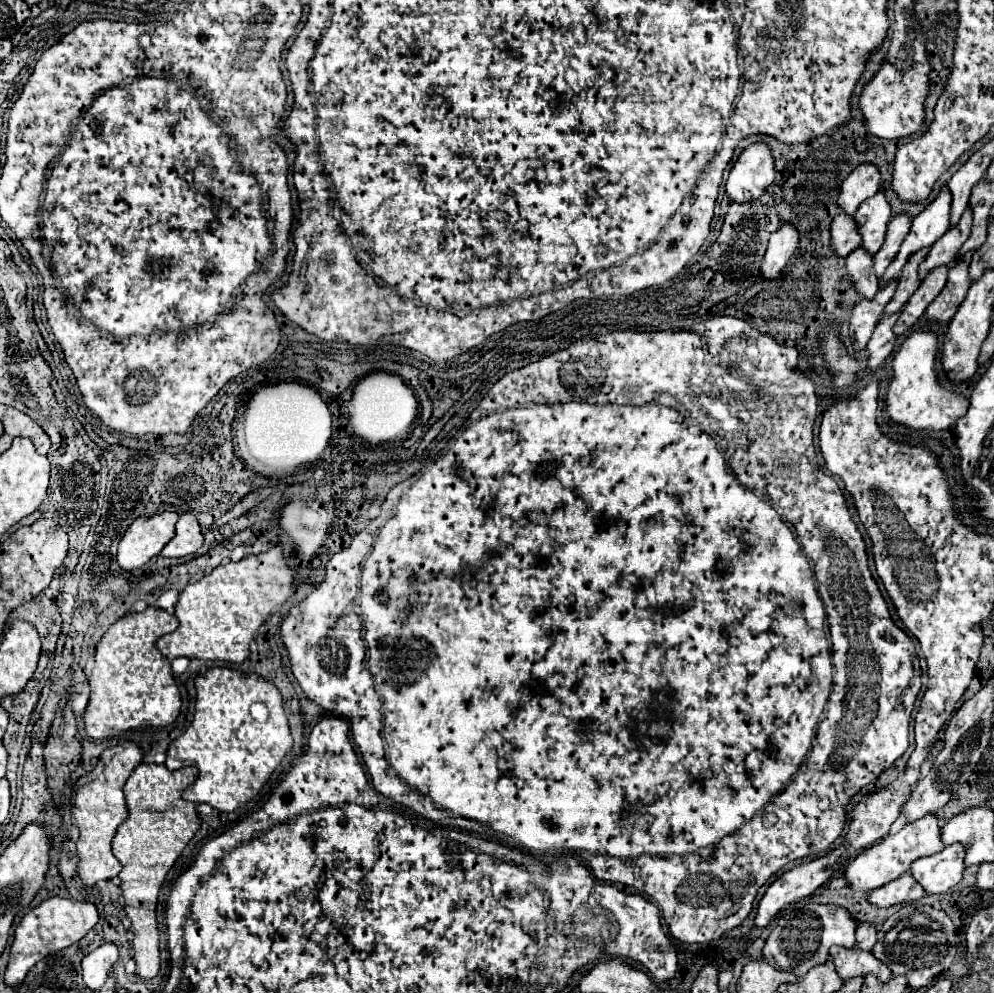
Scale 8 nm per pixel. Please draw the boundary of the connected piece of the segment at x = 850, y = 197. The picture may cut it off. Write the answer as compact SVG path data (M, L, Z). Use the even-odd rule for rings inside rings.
M860 164L856 166L842 184L838 204L846 214L854 214L858 206L874 196L880 190L880 170L874 164Z

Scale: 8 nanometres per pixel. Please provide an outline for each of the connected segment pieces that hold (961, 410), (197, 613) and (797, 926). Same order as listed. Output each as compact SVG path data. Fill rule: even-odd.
M916 330L902 342L894 358L894 378L886 394L888 416L894 422L916 430L944 430L966 414L968 398L956 390L942 388L942 382L936 374L936 354L938 334L932 330Z
M272 546L268 552L258 556L250 554L240 562L218 566L180 592L180 600L174 612L180 620L180 626L160 638L158 650L168 660L186 656L240 664L248 658L248 646L254 640L258 628L266 622L276 606L282 606L292 596L292 590L294 572L286 566L280 546Z
M804 904L802 908L794 908L776 918L776 924L764 946L764 958L780 970L802 976L810 968L826 962L830 946L838 944L852 948L856 944L854 934L856 920L850 916L850 912L846 912L846 908L834 904Z

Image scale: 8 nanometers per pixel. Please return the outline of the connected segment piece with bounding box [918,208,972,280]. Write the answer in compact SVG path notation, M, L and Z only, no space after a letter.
M966 208L964 214L962 214L962 218L960 218L960 222L958 222L958 226L950 228L942 238L938 238L938 242L934 242L930 254L928 254L926 260L920 264L920 270L918 270L918 272L920 272L920 280L922 280L934 266L942 266L942 264L950 266L950 264L956 262L956 256L958 256L962 244L966 242L968 234L970 234L970 222L972 222L972 218L970 218L970 208Z

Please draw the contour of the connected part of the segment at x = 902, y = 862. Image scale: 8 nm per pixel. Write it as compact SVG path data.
M926 814L926 818L920 818L916 822L908 822L900 832L888 834L886 838L882 838L882 842L876 842L874 846L870 846L862 854L858 854L854 858L854 862L850 862L850 866L846 868L848 884L854 890L864 890L864 892L880 888L880 886L888 884L890 880L896 880L904 872L908 872L910 862L924 858L924 856L938 854L938 852L942 852L942 848L944 848L942 818L938 814Z

